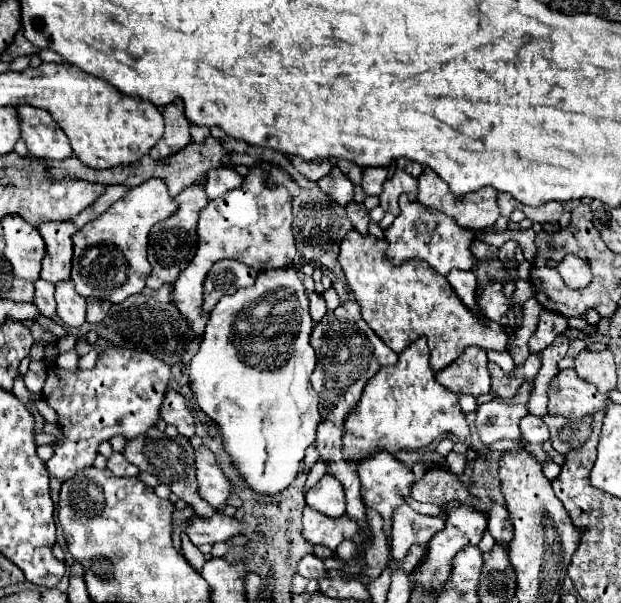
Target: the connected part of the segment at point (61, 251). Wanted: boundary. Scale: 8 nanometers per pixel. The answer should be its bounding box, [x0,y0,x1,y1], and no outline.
[39,222,77,284]

